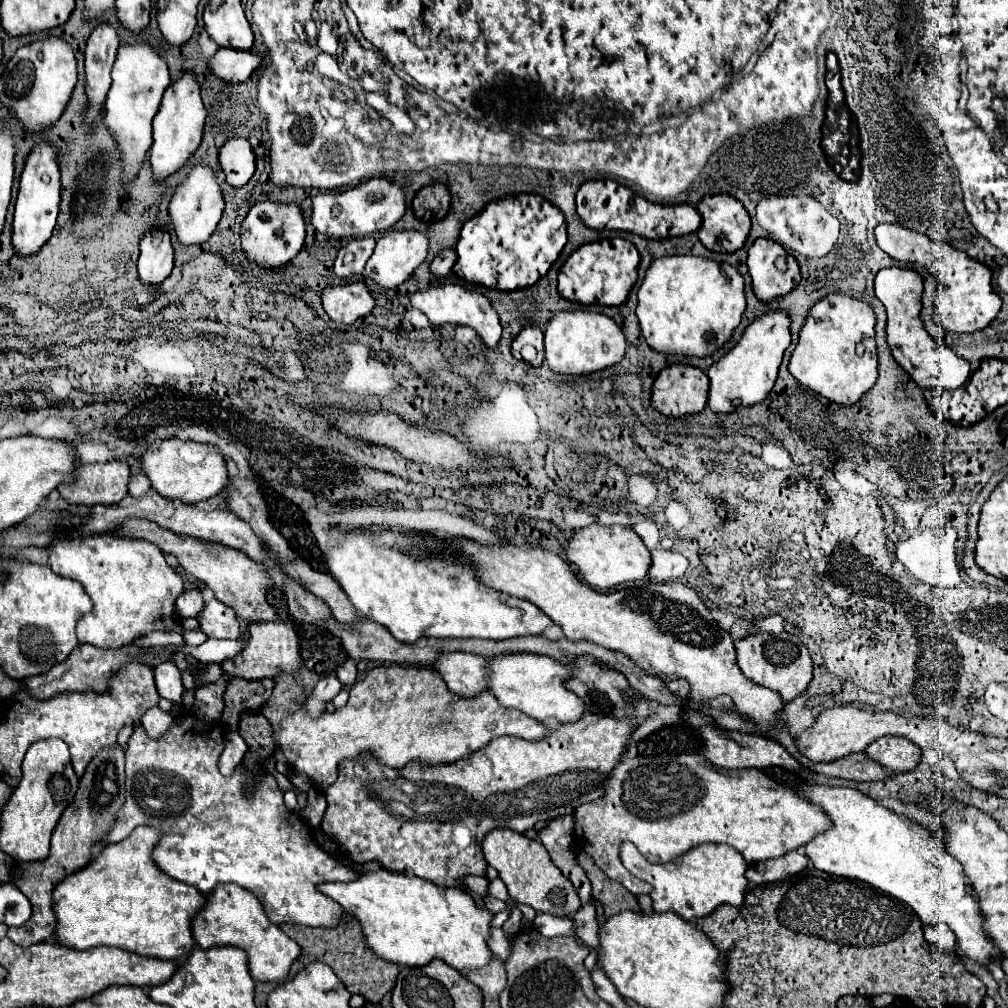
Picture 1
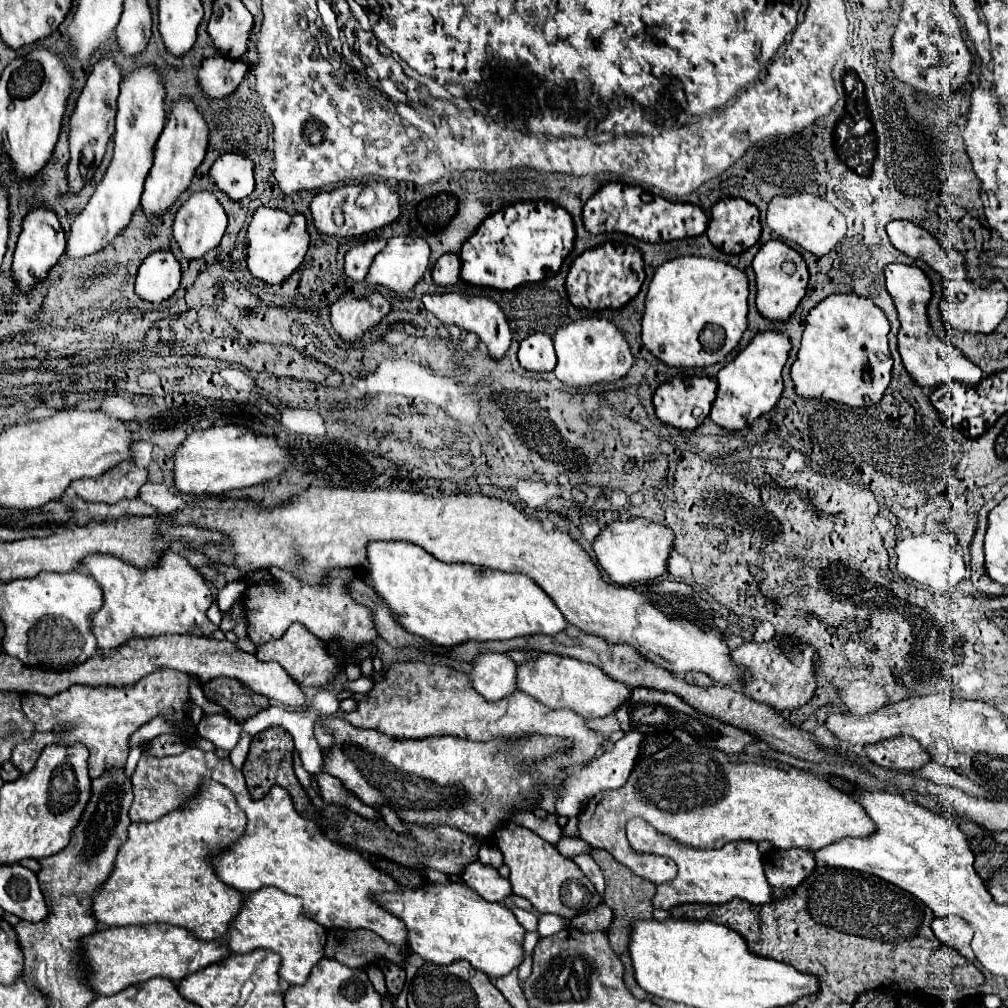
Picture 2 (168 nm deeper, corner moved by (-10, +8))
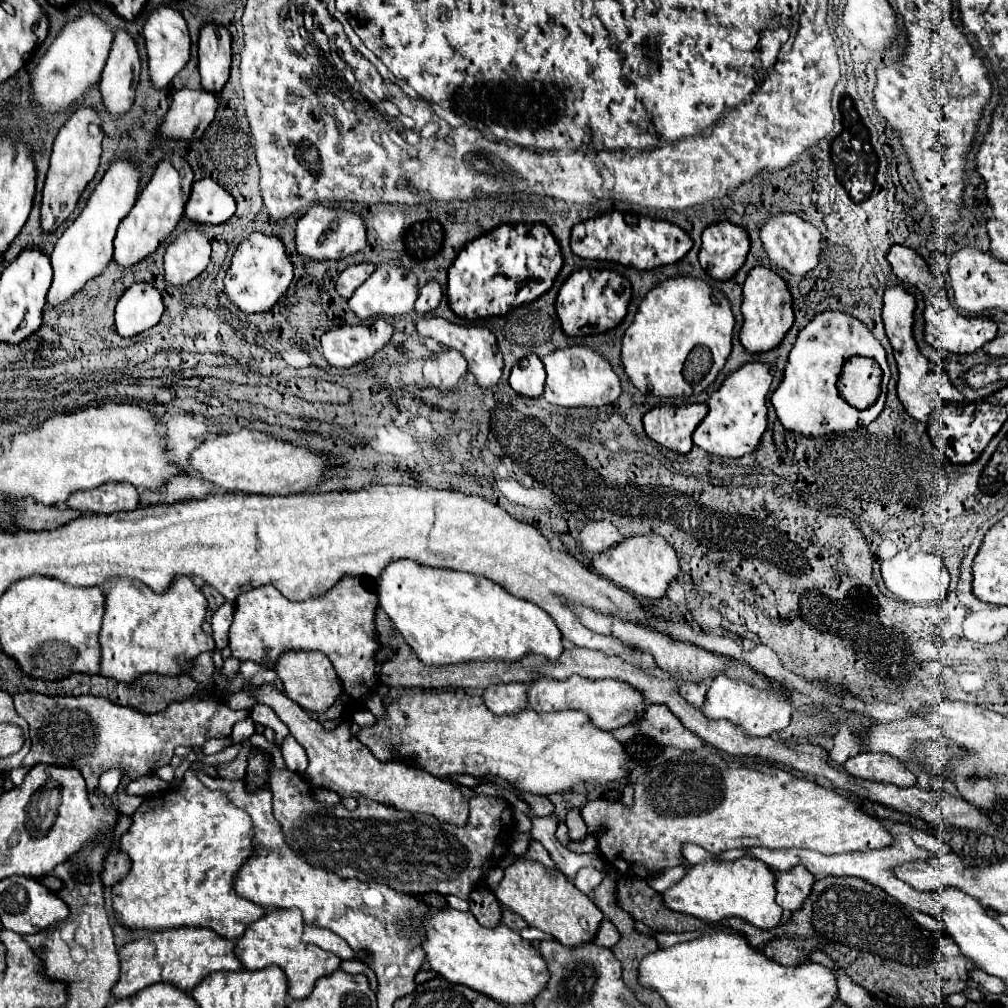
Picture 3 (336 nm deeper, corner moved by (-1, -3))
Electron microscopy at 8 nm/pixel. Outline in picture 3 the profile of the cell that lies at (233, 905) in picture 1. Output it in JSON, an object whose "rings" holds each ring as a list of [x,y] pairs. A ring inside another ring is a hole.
{"rings":[[[265,909],[265,915],[261,919],[253,921],[245,929],[245,933],[237,939],[235,955],[241,961],[241,965],[249,971],[257,971],[261,967],[269,967],[269,965],[281,967],[287,977],[289,997],[305,999],[311,993],[313,983],[319,977],[329,975],[335,969],[339,969],[341,959],[329,951],[323,951],[321,947],[317,947],[313,943],[303,943],[301,935],[303,935],[301,911],[297,911],[297,909]]]}

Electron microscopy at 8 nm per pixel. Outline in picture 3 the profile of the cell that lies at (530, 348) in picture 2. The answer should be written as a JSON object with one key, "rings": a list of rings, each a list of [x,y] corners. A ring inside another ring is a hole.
{"rings":[[[527,355],[519,363],[515,363],[509,383],[519,395],[539,397],[545,387],[545,367],[541,359],[537,355]]]}

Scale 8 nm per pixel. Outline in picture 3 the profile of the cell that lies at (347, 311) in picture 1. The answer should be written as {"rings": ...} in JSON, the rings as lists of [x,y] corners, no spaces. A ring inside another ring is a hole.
{"rings":[[[383,317],[373,319],[369,325],[333,327],[321,335],[321,349],[331,365],[351,367],[383,349],[391,333],[393,327]]]}

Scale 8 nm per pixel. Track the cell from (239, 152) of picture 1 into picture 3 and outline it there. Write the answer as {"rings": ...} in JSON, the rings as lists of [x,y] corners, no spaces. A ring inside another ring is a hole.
{"rings":[[[201,179],[193,183],[191,197],[185,207],[185,215],[197,223],[225,223],[233,217],[237,203],[233,195],[219,187],[215,179]]]}

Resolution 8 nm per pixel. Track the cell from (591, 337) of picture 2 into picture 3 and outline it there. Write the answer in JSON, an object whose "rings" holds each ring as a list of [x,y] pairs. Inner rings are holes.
{"rings":[[[571,345],[549,353],[543,359],[547,371],[547,383],[543,397],[561,407],[601,407],[613,403],[621,395],[621,383],[613,365],[587,345]]]}

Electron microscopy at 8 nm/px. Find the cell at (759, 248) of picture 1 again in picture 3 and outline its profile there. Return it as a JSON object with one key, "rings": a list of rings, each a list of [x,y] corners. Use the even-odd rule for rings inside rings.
{"rings":[[[755,265],[743,285],[743,327],[741,327],[741,343],[751,353],[763,353],[781,343],[789,327],[793,325],[793,297],[789,285],[769,267]]]}

